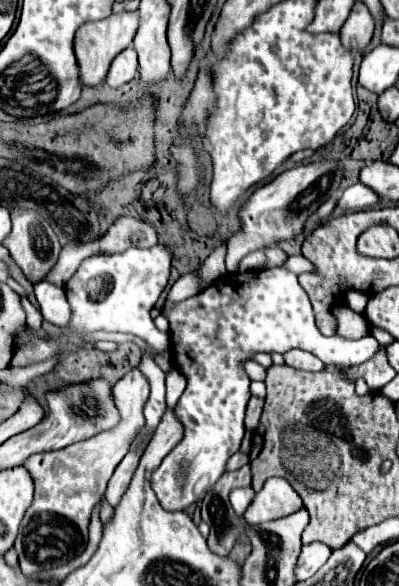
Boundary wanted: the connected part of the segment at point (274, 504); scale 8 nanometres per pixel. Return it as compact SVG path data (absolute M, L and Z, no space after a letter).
M268 478L264 488L254 496L254 502L244 512L248 524L272 522L278 518L286 518L304 508L302 498L284 478Z

